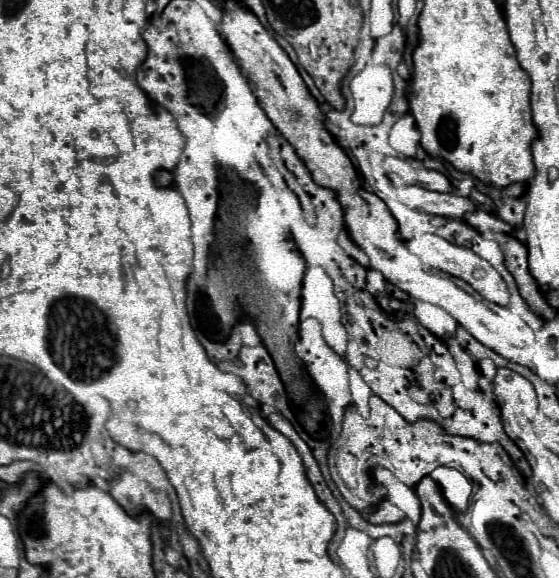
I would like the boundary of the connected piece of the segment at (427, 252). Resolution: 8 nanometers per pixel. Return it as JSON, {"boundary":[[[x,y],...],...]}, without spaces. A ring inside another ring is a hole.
{"boundary":[[[424,234],[424,236],[418,236],[414,240],[408,240],[406,242],[408,250],[414,252],[424,264],[432,266],[432,268],[438,268],[438,270],[444,270],[456,278],[462,278],[464,282],[468,282],[478,294],[482,294],[486,300],[494,302],[494,304],[500,304],[500,306],[508,306],[510,304],[510,292],[508,292],[508,286],[504,284],[504,278],[480,256],[476,256],[470,248],[462,248],[458,244],[452,244],[440,236],[434,236],[434,234]]]}

